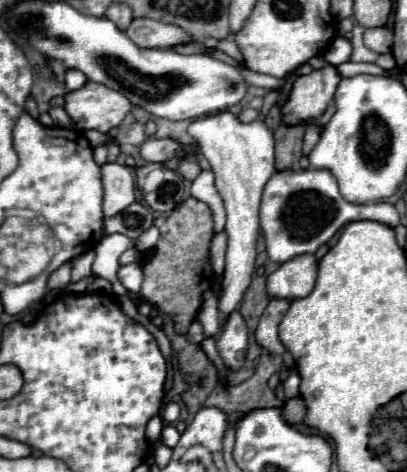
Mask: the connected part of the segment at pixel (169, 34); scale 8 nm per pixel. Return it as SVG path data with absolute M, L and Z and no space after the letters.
M148 18L132 20L132 24L126 28L126 36L142 48L172 48L180 42L190 40L184 34L184 30L172 24L164 24L164 22L156 22Z

